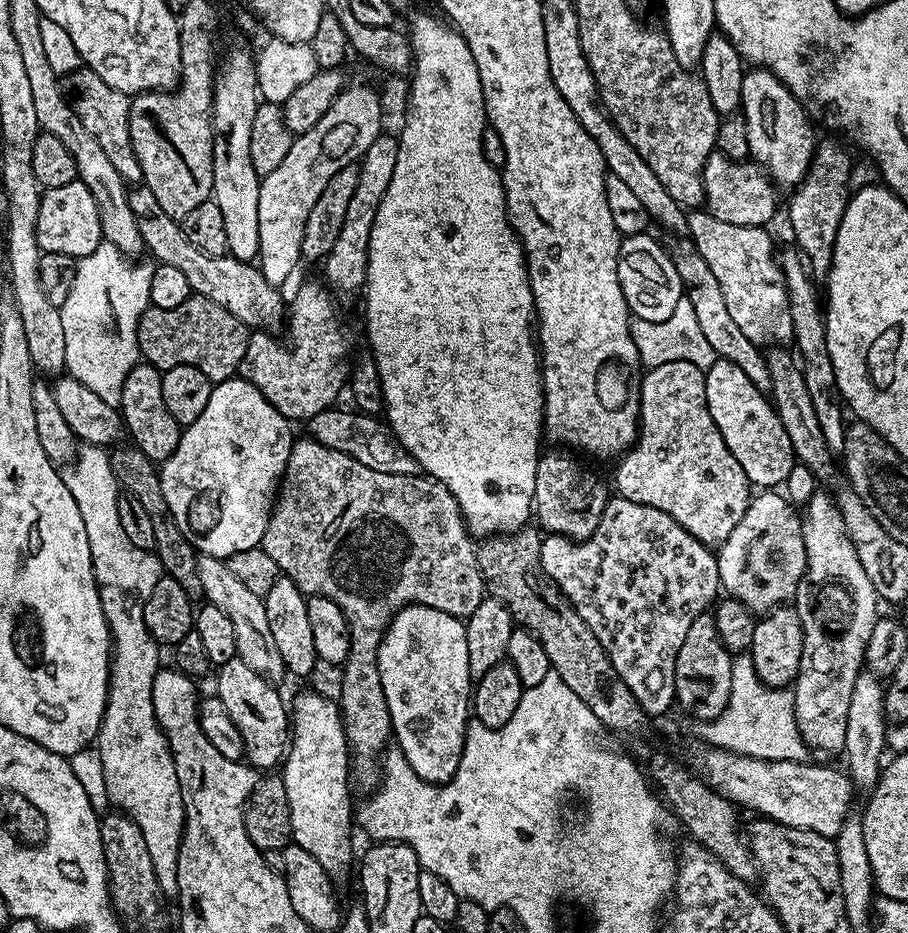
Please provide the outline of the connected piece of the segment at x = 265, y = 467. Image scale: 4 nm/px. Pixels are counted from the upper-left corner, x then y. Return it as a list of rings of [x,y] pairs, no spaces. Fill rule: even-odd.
[[[243,378],[222,380],[213,387],[210,402],[206,402],[206,410],[202,410],[202,414],[198,414],[198,418],[193,424],[187,425],[181,431],[178,446],[158,468],[160,481],[162,482],[162,494],[166,494],[166,506],[176,520],[177,526],[183,530],[184,535],[187,536],[189,542],[192,543],[192,547],[196,549],[199,555],[212,555],[216,559],[227,561],[228,557],[238,554],[242,550],[255,548],[263,541],[268,520],[272,516],[274,497],[277,495],[281,480],[284,479],[284,471],[288,465],[290,450],[294,443],[292,428],[293,425],[287,418],[277,408],[270,406],[270,402],[266,402],[264,395],[249,380]]]

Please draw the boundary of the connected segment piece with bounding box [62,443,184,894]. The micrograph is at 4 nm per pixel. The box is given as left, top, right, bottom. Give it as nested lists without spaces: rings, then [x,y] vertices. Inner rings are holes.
[[[81,443],[62,475],[70,494],[74,494],[74,502],[78,502],[82,522],[86,522],[96,589],[100,591],[102,614],[112,637],[108,701],[98,737],[108,799],[119,811],[138,822],[162,890],[175,894],[178,890],[178,850],[184,837],[184,803],[172,751],[154,714],[152,691],[156,673],[162,667],[162,648],[150,630],[146,630],[144,617],[146,598],[162,575],[160,559],[155,551],[147,552],[134,546],[122,531],[122,522],[118,522],[121,489],[112,469],[112,457],[103,447]]]

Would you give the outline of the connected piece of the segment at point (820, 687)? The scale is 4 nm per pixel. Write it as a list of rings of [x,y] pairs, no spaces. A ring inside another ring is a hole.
[[[818,490],[803,513],[806,570],[794,597],[802,622],[802,666],[792,697],[800,736],[813,753],[843,753],[847,714],[854,682],[865,667],[866,646],[878,612],[878,597],[848,536],[839,506],[827,491]]]

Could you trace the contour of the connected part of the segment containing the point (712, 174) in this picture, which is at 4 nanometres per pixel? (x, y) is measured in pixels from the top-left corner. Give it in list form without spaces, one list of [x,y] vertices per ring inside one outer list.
[[[714,151],[708,156],[703,170],[703,186],[705,209],[720,222],[734,226],[767,227],[776,212],[777,189],[754,162],[734,162],[720,151]]]

